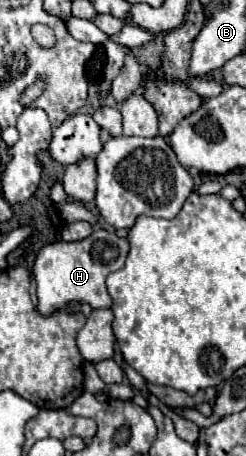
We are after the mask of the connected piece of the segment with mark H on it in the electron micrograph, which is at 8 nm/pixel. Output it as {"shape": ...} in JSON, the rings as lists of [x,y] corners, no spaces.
{"shape":[[[94,231],[88,239],[78,241],[78,243],[50,243],[46,247],[42,247],[42,251],[38,253],[32,273],[36,279],[36,291],[38,291],[38,311],[42,315],[50,315],[54,313],[54,309],[70,303],[70,301],[78,301],[78,303],[88,303],[92,309],[100,309],[100,307],[110,307],[112,299],[106,291],[106,277],[120,269],[126,261],[126,255],[130,251],[128,239],[120,239],[114,231]]]}

